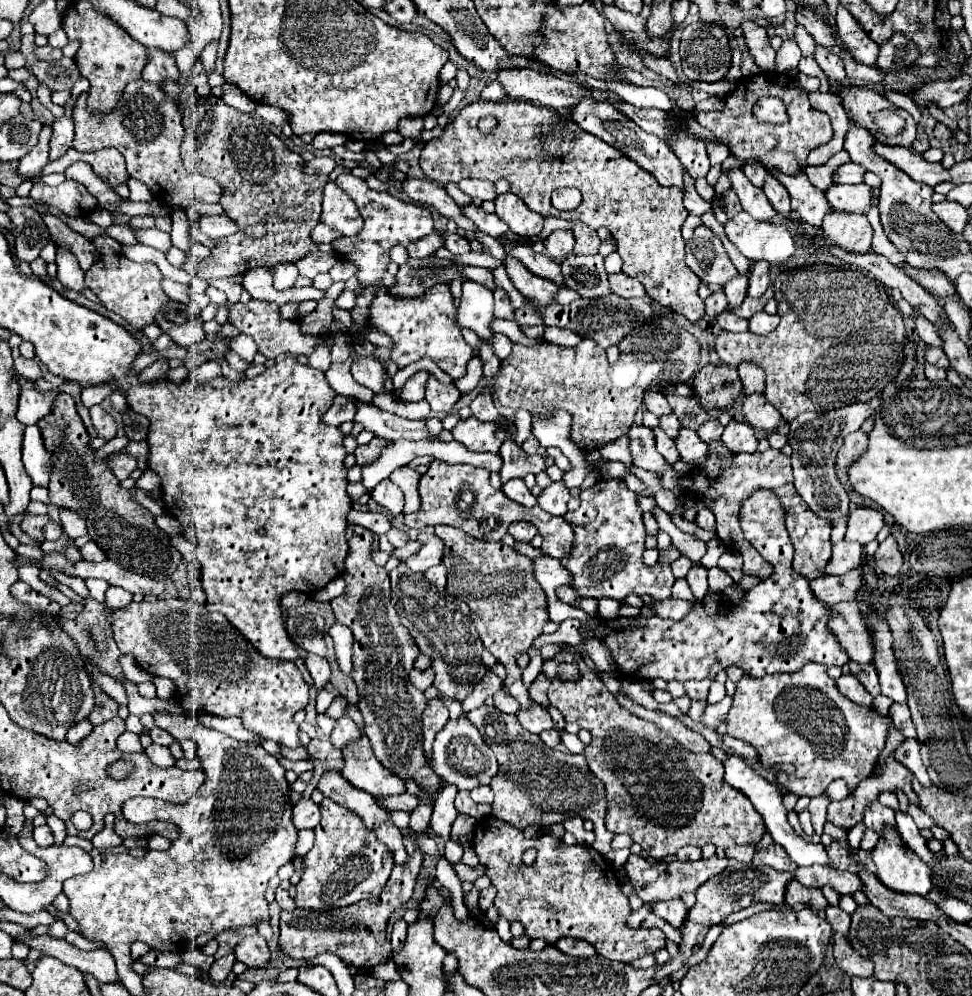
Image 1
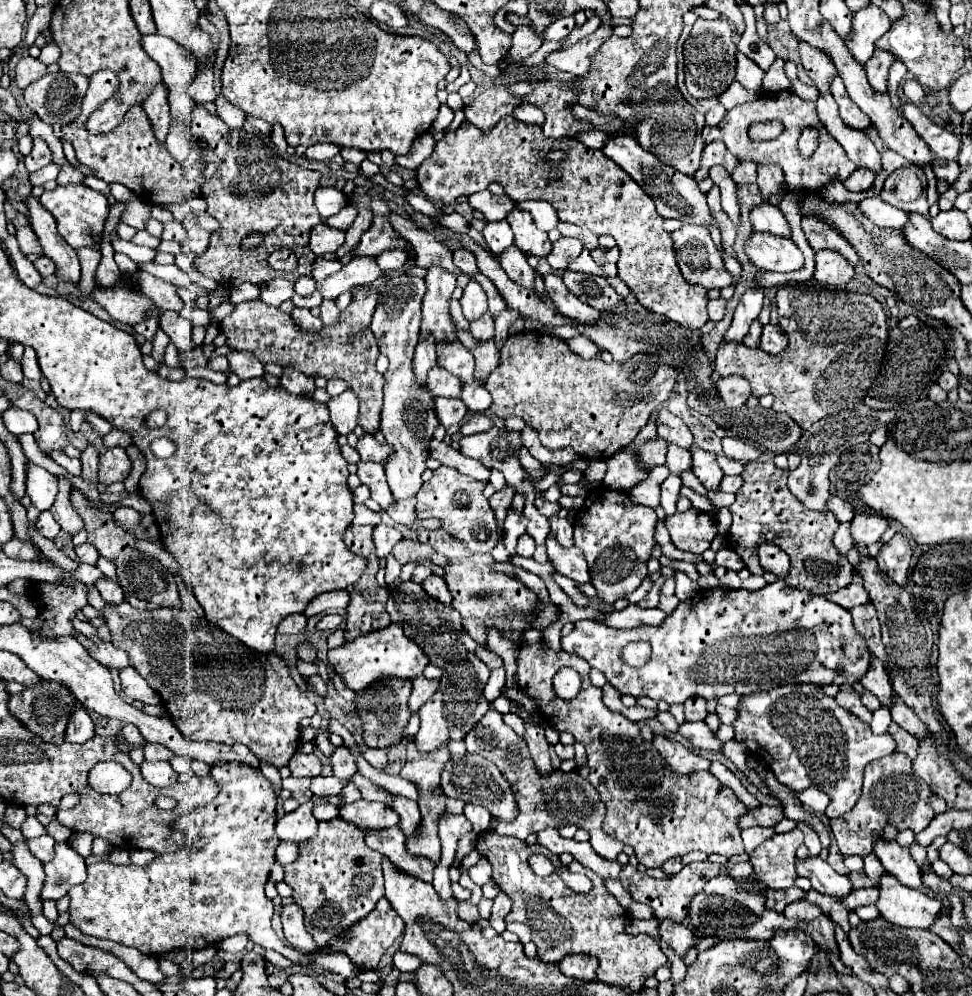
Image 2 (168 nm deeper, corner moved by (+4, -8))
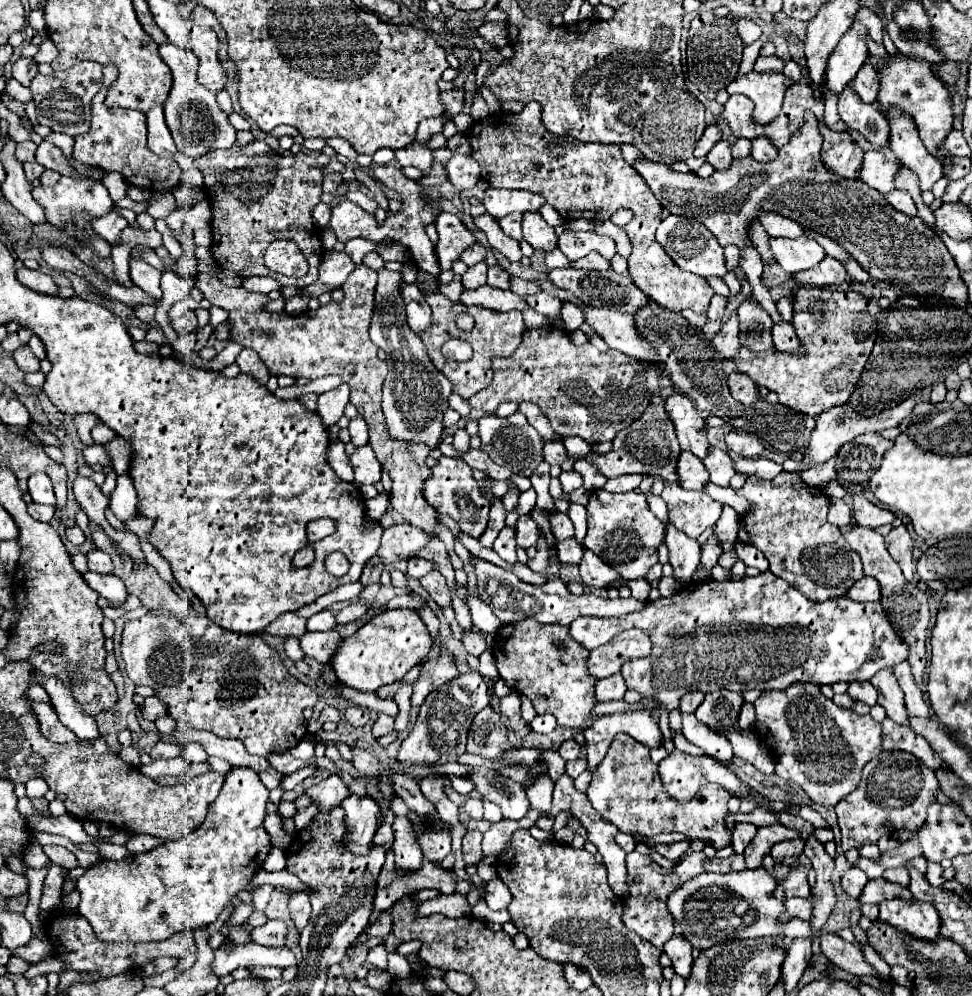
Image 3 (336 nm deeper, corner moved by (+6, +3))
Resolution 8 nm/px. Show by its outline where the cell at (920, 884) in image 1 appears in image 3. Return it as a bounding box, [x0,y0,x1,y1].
[880,900,940,942]

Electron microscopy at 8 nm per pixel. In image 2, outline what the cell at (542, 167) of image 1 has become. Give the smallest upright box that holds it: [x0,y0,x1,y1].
[416,115,708,329]

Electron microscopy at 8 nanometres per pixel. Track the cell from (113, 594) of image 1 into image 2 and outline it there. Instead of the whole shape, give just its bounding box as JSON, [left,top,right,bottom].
[96,579,124,605]

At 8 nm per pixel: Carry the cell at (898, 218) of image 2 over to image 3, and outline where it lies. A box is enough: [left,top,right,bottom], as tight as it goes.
[886,190,918,216]

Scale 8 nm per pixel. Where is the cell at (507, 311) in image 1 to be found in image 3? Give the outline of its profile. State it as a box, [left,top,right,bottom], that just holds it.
[488,264,512,290]

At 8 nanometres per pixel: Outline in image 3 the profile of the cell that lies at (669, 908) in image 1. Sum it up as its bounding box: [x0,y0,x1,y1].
[664,936,694,980]

